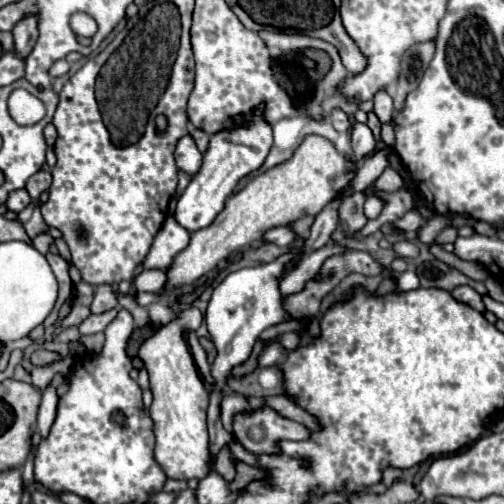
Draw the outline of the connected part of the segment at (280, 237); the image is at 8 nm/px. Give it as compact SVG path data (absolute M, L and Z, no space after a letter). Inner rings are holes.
M278 226L278 228L268 230L264 234L264 240L272 242L272 244L278 244L278 246L290 246L292 242L298 240L298 234L290 226Z

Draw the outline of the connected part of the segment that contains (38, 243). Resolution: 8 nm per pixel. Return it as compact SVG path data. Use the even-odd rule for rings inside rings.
M40 234L40 236L36 236L36 238L32 240L32 246L34 246L40 254L46 254L52 242L54 242L54 238L52 238L50 234Z

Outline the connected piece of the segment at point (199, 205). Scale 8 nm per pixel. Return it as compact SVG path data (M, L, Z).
M256 108L248 118L238 118L238 128L224 130L210 136L210 146L204 154L204 162L198 174L192 176L190 184L178 198L178 206L174 212L176 222L188 232L196 232L212 224L212 220L222 212L226 198L234 192L236 184L258 170L272 148L272 126L264 124L262 108Z

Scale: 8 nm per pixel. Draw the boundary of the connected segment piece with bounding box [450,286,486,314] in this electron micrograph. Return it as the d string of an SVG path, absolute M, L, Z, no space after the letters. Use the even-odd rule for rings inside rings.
M460 286L460 288L454 288L450 294L454 296L454 300L470 306L472 310L476 310L476 312L480 312L480 314L486 312L484 302L482 302L482 296L480 296L474 288L470 288L470 286Z

